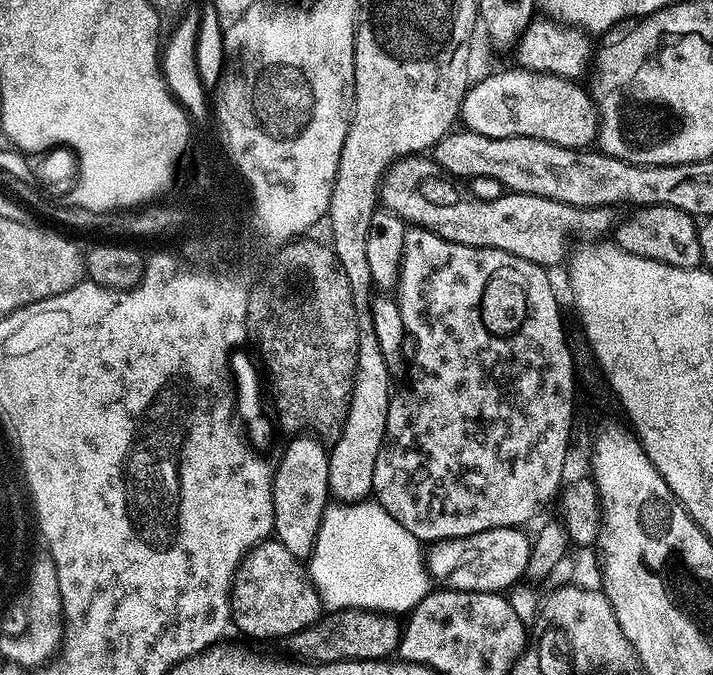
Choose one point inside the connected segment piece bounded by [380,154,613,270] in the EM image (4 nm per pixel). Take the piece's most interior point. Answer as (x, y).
(533, 228)

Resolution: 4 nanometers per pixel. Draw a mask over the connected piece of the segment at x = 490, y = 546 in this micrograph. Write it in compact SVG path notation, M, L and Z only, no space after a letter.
M495 528L466 538L437 541L426 552L429 575L448 590L503 593L525 579L532 541L524 532L520 528Z

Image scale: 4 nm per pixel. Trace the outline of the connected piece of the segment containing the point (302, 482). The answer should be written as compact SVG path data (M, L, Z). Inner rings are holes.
M300 434L284 448L280 465L275 465L272 474L272 497L274 498L274 536L290 554L302 562L312 554L312 547L318 534L322 514L330 503L328 491L328 453L319 439ZM309 436L309 437L308 437ZM312 439L312 440L311 440ZM320 443L320 444L319 444Z

